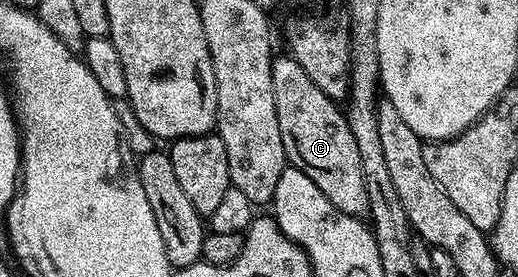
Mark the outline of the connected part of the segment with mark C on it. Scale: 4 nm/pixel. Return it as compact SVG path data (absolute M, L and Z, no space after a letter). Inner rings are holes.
M290 55L273 56L274 108L278 115L278 132L282 134L284 160L306 179L310 179L338 207L338 211L360 217L368 212L366 179L362 179L362 159L358 155L358 143L350 131L345 110L329 99L302 71L302 67Z

